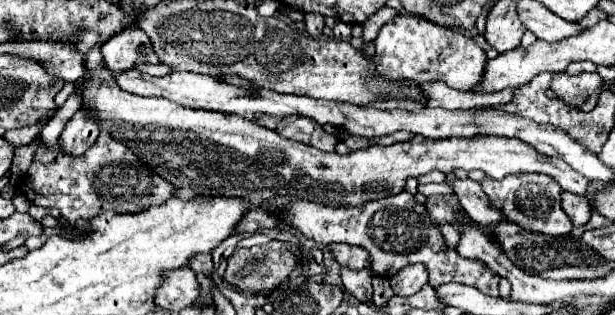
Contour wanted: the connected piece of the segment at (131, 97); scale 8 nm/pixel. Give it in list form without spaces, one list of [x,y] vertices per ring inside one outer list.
[[[93,46],[87,52],[87,64],[85,70],[91,74],[89,82],[83,86],[83,104],[89,104],[93,110],[93,116],[97,116],[97,122],[105,132],[111,136],[117,136],[135,156],[139,156],[145,164],[153,168],[159,176],[173,182],[175,188],[191,188],[197,190],[201,196],[233,196],[233,198],[245,198],[247,202],[259,206],[265,200],[277,198],[277,196],[291,196],[301,200],[313,200],[319,204],[333,204],[333,206],[353,206],[363,204],[365,200],[377,200],[391,194],[399,194],[405,190],[407,178],[417,178],[421,174],[427,174],[431,170],[439,170],[443,174],[451,174],[453,170],[461,168],[465,172],[471,170],[483,170],[487,176],[501,180],[507,174],[519,174],[519,172],[543,172],[553,176],[565,192],[573,194],[587,194],[587,188],[591,180],[569,168],[563,160],[539,154],[531,144],[525,144],[517,138],[501,138],[501,136],[475,136],[475,138],[423,138],[413,136],[411,140],[397,142],[393,146],[371,146],[365,150],[349,152],[347,156],[339,156],[335,152],[321,152],[313,146],[305,146],[301,142],[293,142],[287,138],[281,138],[277,132],[267,130],[255,122],[241,120],[241,116],[225,116],[221,112],[209,112],[199,108],[187,108],[181,104],[175,104],[165,98],[157,96],[137,96],[131,92],[125,92],[117,86],[117,82],[111,76],[111,70],[105,66],[99,46]]]

